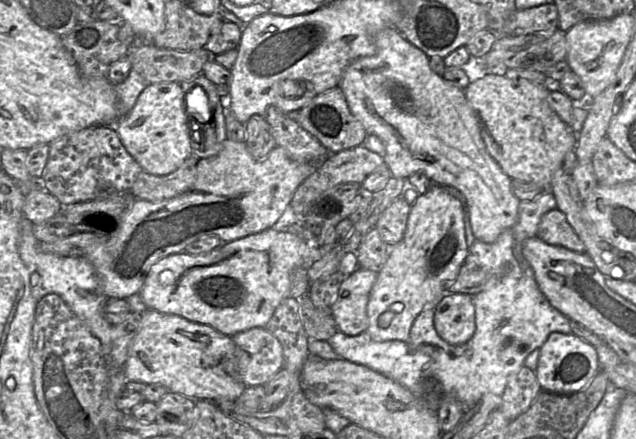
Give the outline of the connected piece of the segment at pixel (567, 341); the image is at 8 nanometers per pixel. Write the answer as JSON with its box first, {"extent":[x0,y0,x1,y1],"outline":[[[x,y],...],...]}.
{"extent":[535,332,600,394],"outline":[[[553,332],[540,348],[535,373],[543,391],[573,394],[584,389],[599,371],[600,363],[595,346],[573,333]]]}

